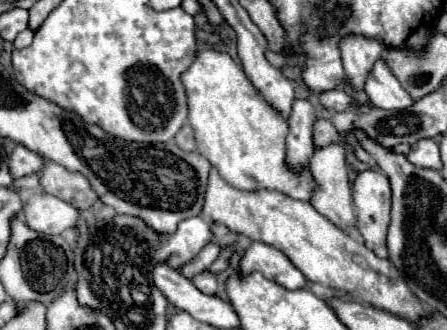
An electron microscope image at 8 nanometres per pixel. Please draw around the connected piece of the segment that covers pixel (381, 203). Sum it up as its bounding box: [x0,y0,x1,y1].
[352,170,390,258]

